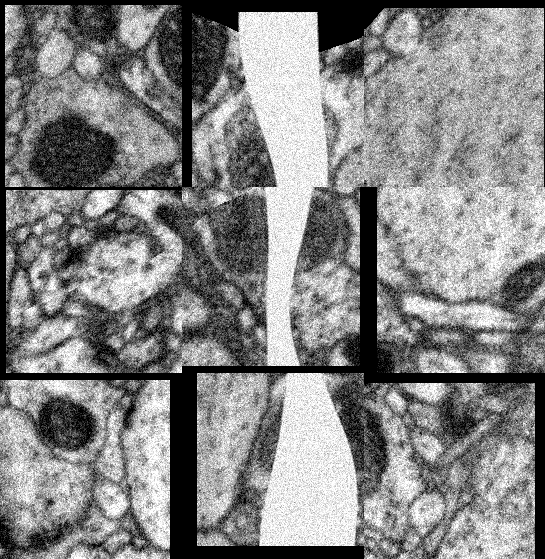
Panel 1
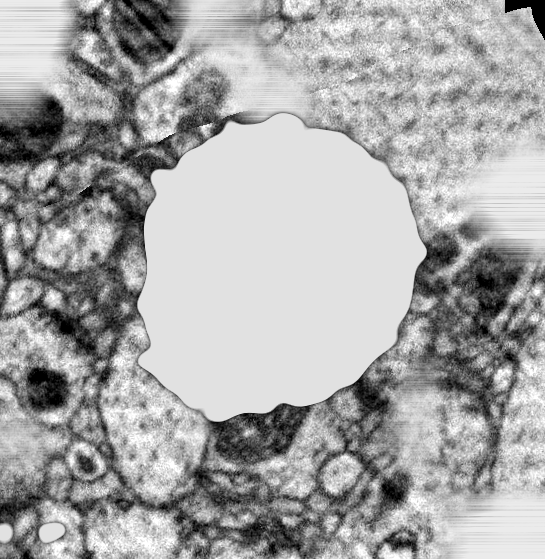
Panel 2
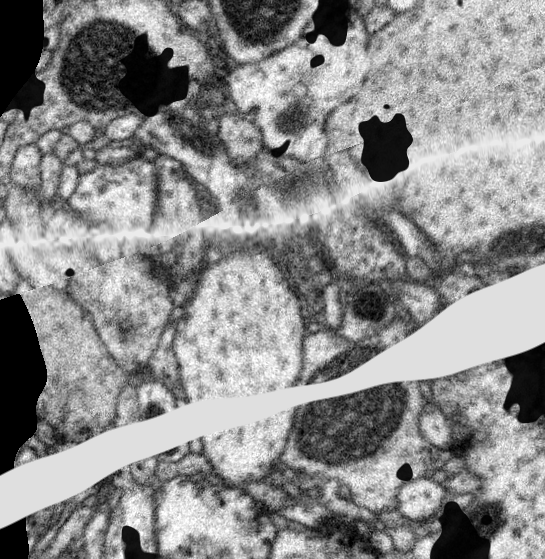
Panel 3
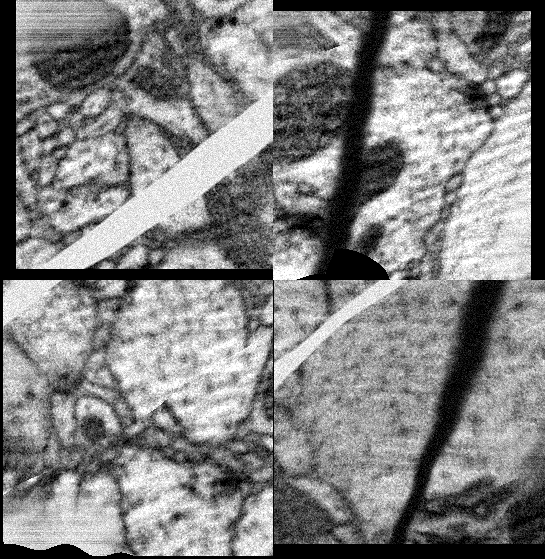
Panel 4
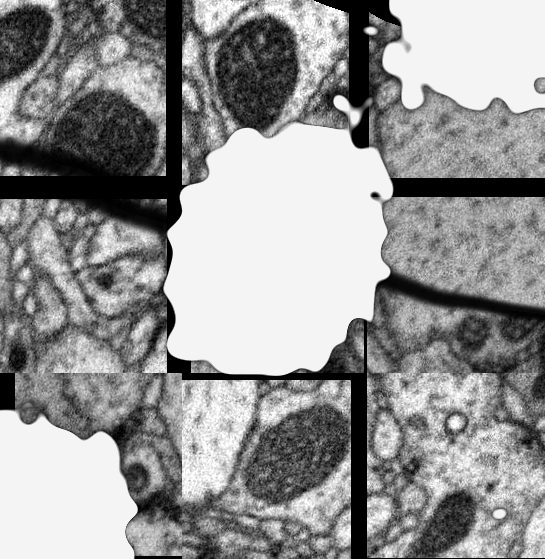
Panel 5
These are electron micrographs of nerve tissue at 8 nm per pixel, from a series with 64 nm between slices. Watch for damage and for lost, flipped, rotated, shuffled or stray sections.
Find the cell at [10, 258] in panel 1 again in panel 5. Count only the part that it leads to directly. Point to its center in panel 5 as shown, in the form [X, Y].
[51, 318]

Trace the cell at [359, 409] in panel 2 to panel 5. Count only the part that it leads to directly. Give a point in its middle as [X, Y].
[387, 439]

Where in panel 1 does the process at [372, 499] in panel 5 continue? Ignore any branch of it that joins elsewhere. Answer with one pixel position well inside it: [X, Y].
[425, 513]

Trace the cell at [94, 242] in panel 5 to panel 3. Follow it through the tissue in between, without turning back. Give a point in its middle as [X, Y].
[123, 196]

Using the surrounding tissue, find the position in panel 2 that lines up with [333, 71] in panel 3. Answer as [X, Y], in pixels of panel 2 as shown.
[229, 86]

